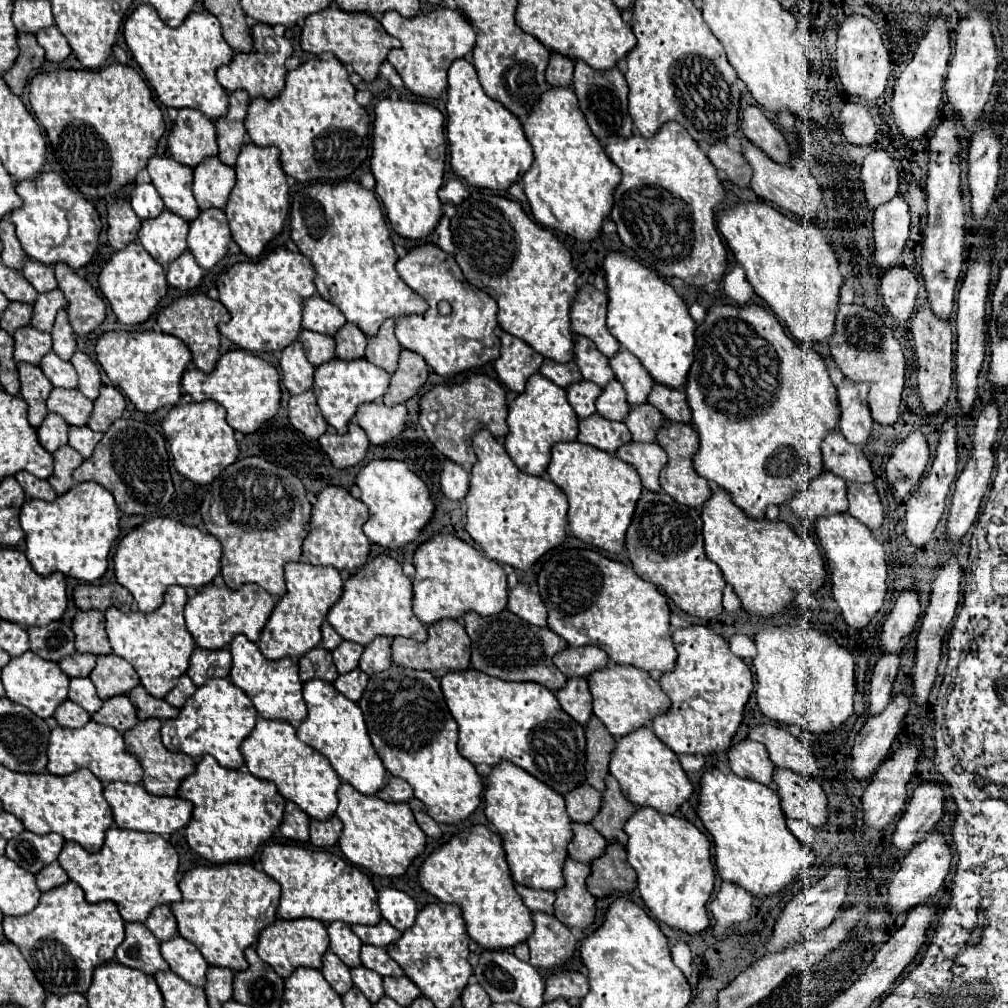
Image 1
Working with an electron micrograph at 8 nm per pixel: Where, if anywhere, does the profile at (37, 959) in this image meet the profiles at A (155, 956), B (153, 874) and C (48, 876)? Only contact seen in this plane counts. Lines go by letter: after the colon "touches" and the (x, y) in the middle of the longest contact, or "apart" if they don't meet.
A: touches (121, 941)
B: touches (98, 902)
C: touches (56, 888)

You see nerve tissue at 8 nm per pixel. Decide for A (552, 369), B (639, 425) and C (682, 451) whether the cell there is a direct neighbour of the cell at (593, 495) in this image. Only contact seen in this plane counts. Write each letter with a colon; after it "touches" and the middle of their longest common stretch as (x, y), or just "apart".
A: apart
B: apart
C: apart

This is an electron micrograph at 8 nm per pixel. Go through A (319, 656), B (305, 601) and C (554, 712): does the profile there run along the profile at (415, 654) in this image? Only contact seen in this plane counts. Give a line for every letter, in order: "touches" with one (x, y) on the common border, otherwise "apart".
A: apart
B: apart
C: touches (454, 671)

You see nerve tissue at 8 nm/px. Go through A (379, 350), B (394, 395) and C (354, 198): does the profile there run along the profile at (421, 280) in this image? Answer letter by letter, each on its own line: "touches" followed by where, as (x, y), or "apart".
A: touches (396, 336)
B: touches (420, 355)
C: touches (411, 290)

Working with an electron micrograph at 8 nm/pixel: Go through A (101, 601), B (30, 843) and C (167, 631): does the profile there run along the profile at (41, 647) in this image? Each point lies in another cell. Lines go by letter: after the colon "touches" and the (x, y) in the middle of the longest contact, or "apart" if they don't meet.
A: apart
B: apart
C: apart

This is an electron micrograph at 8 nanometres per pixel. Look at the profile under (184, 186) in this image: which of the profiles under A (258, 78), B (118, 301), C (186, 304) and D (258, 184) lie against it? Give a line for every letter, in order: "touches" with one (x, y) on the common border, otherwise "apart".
A: apart
B: apart
C: apart
D: apart

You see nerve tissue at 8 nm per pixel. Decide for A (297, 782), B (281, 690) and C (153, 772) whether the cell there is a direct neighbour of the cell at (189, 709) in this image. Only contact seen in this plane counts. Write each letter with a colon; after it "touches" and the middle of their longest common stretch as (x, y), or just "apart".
A: touches (243, 741)
B: touches (245, 694)
C: touches (172, 750)

